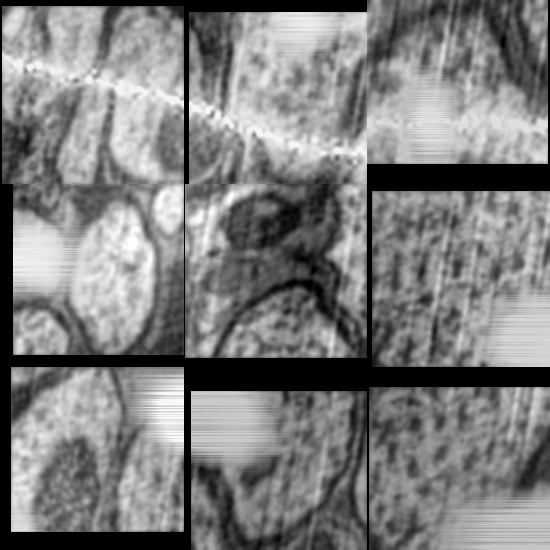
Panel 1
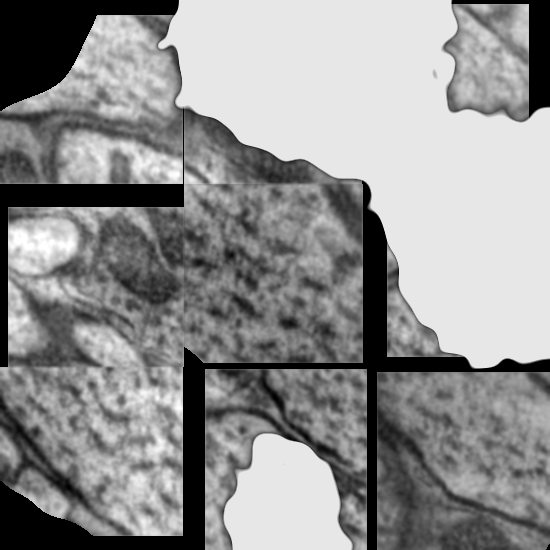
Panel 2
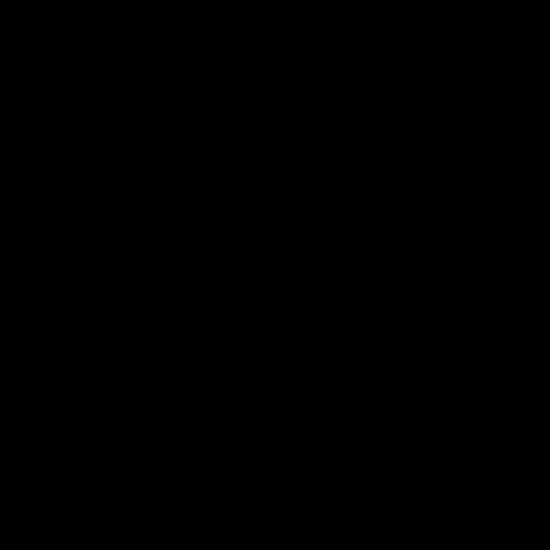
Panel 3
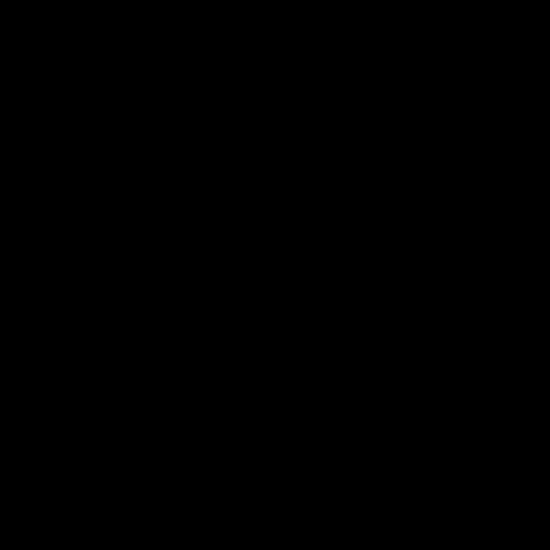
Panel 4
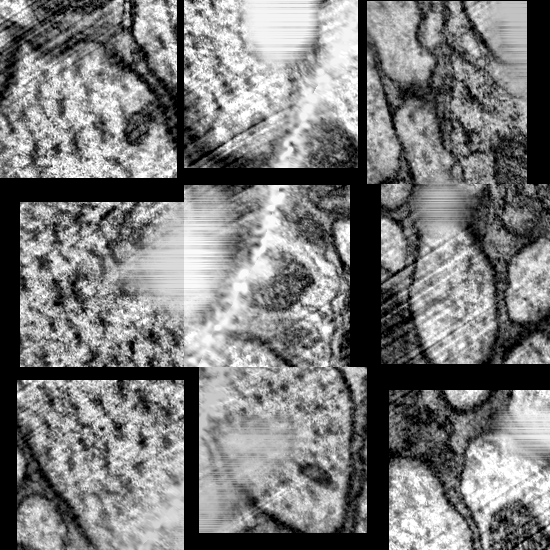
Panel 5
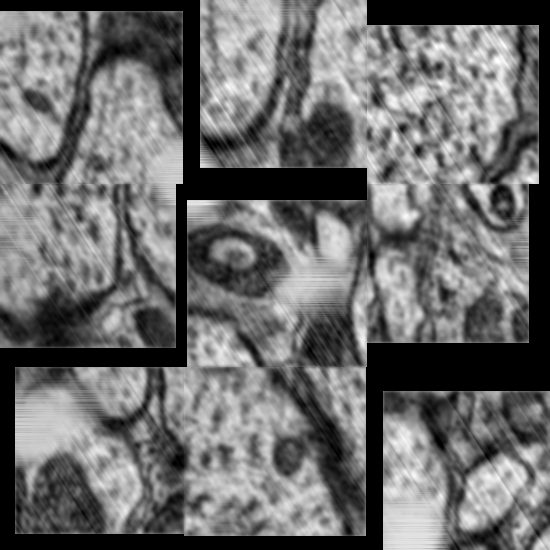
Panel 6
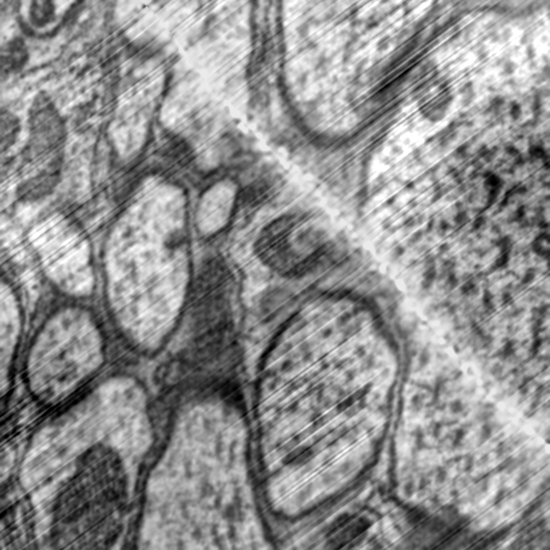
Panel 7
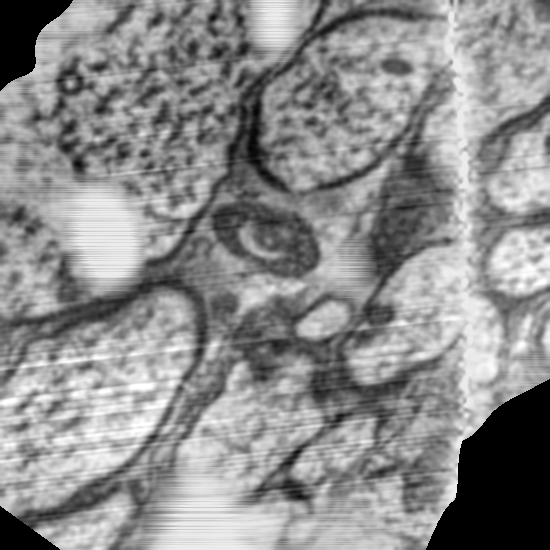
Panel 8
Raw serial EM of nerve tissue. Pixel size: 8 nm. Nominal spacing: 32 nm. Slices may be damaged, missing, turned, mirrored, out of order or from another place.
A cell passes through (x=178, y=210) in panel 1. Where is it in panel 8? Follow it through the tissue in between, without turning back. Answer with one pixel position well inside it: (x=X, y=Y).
(x=318, y=324)

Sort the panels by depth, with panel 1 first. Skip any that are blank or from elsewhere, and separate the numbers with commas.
1, 2, 5, 6, 7, 8

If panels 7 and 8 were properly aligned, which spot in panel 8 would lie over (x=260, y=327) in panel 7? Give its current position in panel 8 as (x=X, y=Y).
(x=356, y=194)

